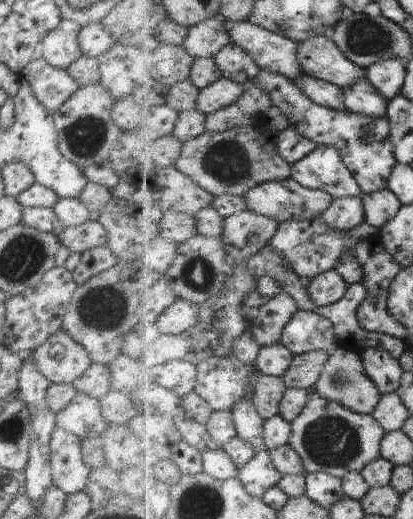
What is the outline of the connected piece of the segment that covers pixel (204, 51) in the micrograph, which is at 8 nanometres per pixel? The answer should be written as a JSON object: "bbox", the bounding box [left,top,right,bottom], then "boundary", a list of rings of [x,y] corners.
{"bbox":[185,16,232,58],"boundary":[[[222,16],[208,19],[198,26],[190,28],[190,34],[185,43],[188,52],[195,58],[215,57],[232,41]]]}

